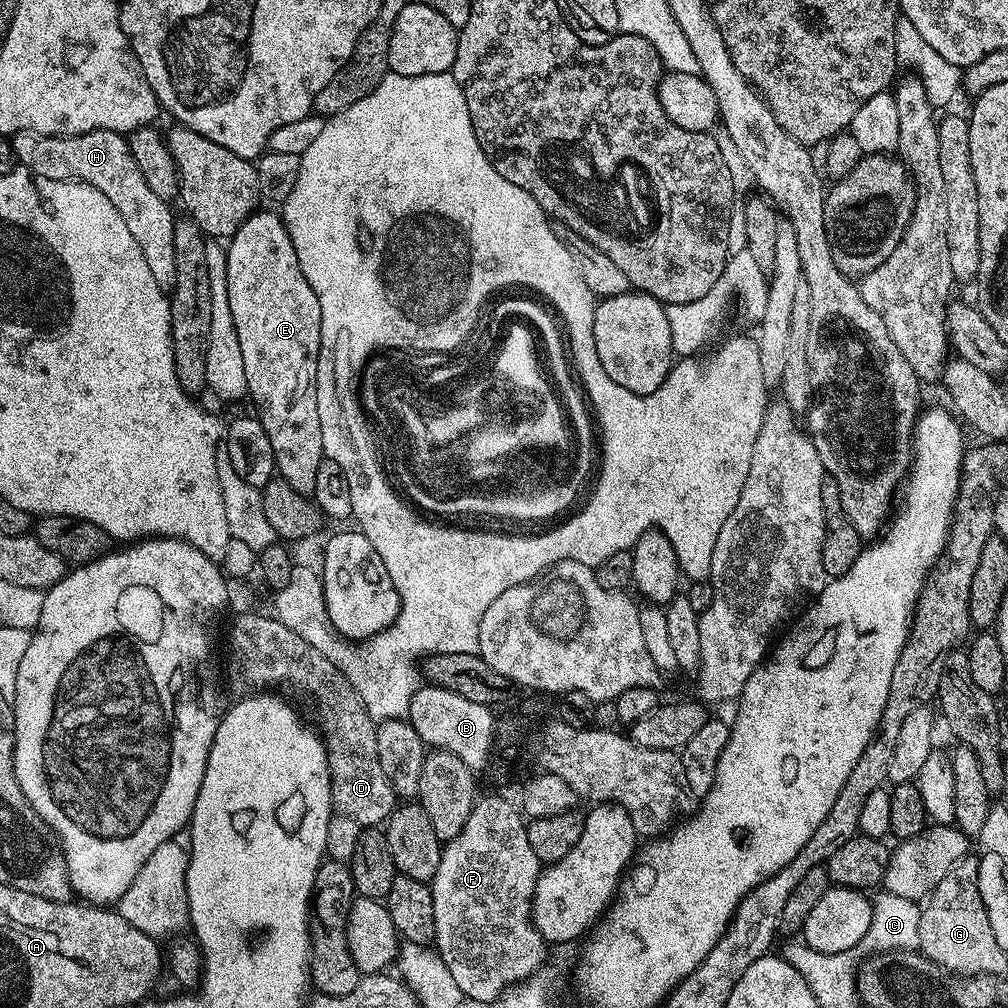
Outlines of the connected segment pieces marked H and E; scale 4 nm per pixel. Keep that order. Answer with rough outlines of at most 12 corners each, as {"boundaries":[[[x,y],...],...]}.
{"boundaries":[[[21,132],[15,159],[35,176],[102,190],[175,289],[177,217],[121,133]],[[284,221],[226,248],[246,392],[279,479],[314,490],[322,306]]]}

